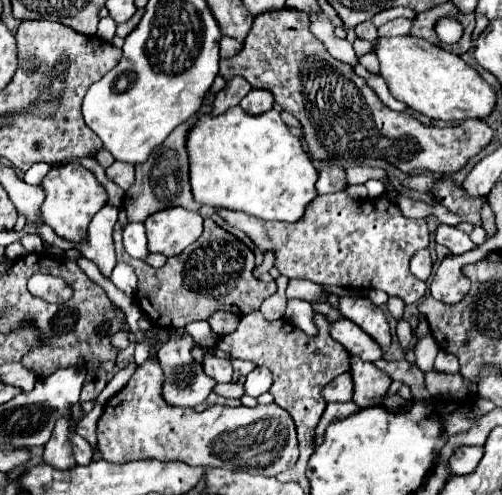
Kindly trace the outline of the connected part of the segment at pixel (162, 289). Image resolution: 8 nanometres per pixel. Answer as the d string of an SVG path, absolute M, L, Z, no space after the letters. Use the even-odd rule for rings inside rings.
M205 220L205 230L197 242L187 246L179 256L167 258L163 268L151 268L143 260L131 258L123 250L121 230L113 232L117 262L127 262L137 272L137 302L147 314L153 326L159 328L181 328L181 324L209 318L215 312L215 306L243 306L243 314L259 310L265 298L273 296L277 286L275 282L261 284L253 276L255 256L253 252L239 242L235 236L219 228L213 220Z

